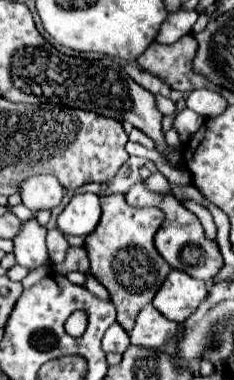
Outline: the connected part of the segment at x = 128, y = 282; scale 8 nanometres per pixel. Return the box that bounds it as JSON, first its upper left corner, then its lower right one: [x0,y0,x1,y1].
[85,193,171,331]

